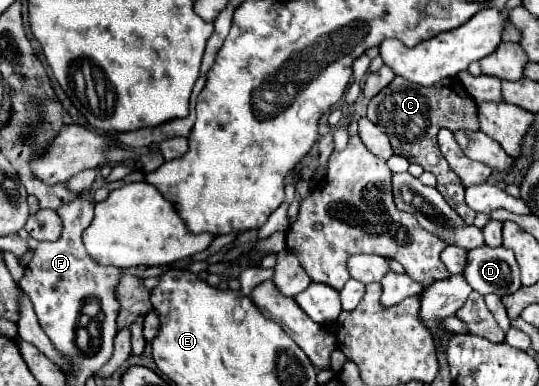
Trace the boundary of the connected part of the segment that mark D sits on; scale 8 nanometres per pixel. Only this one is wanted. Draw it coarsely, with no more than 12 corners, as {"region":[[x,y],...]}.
{"region":[[511,249],[467,253],[467,283],[481,295],[511,295],[521,287]]}

